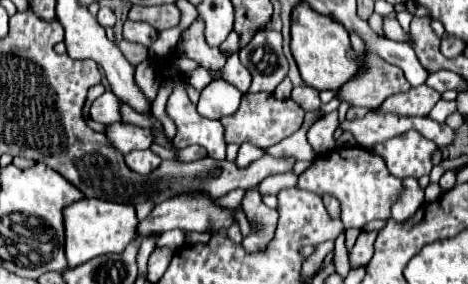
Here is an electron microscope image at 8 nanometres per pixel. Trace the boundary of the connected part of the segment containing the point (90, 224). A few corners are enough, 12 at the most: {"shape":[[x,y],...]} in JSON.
{"shape":[[81,199],[65,209],[75,267],[141,235],[135,207]]}

